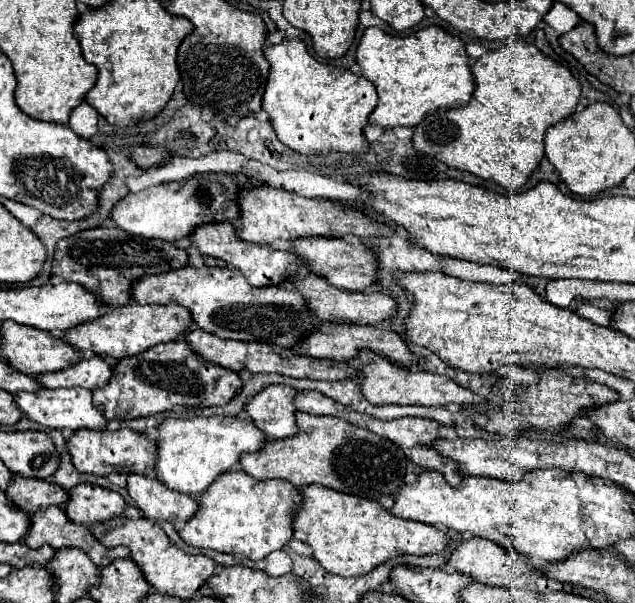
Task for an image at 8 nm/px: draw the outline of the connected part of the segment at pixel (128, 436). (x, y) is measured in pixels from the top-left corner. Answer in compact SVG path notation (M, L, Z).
M80 428L68 440L68 452L70 452L72 464L78 472L108 476L110 472L126 474L126 468L128 468L128 474L154 476L154 442L148 440L144 434L128 430L128 428L116 430L116 432Z

